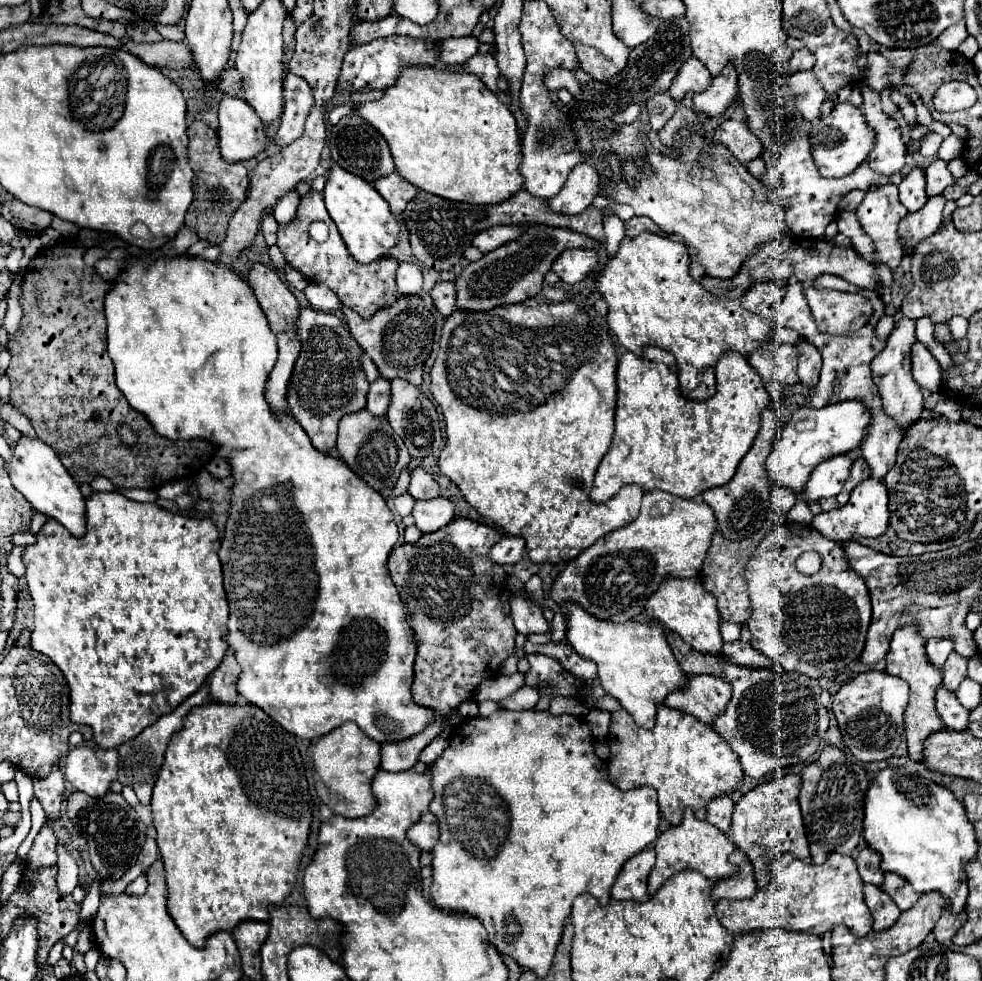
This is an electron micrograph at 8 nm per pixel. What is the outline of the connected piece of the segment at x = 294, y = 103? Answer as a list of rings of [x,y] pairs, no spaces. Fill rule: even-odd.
[[[289,74],[283,82],[283,88],[285,88],[283,92],[285,110],[281,118],[281,128],[273,140],[279,148],[285,148],[287,144],[295,142],[303,134],[305,118],[313,108],[313,94],[311,94],[311,88],[307,88],[307,82],[303,78]]]

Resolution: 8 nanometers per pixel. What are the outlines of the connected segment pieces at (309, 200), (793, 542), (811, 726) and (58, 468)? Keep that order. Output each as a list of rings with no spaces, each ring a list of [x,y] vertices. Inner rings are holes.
[[[307,192],[305,196],[301,196],[301,204],[297,208],[295,218],[285,224],[279,226],[279,242],[277,246],[281,248],[281,252],[285,254],[287,262],[299,270],[303,276],[307,276],[307,280],[311,282],[323,282],[327,284],[337,296],[339,300],[349,306],[351,310],[355,310],[361,318],[369,320],[377,310],[393,304],[397,300],[397,286],[395,286],[395,270],[397,270],[397,262],[393,258],[379,258],[371,264],[357,264],[351,254],[347,252],[339,230],[333,226],[333,220],[329,218],[327,210],[325,210],[325,202],[323,202],[323,194],[321,192]],[[313,220],[323,220],[329,226],[329,240],[323,244],[317,244],[307,228]]]
[[[789,522],[777,526],[767,534],[767,538],[759,544],[755,556],[749,560],[745,578],[751,596],[751,618],[747,622],[747,628],[753,634],[751,646],[771,658],[775,664],[783,666],[783,670],[795,670],[811,678],[819,678],[827,670],[845,670],[847,664],[855,662],[861,656],[867,624],[871,622],[871,600],[865,580],[849,566],[841,542],[833,542],[817,534],[811,524]],[[807,550],[819,552],[819,556],[823,558],[819,572],[811,576],[799,574],[795,568],[795,560]]]
[[[669,632],[667,640],[677,662],[689,676],[713,674],[731,684],[731,702],[725,712],[713,722],[713,730],[731,744],[747,776],[759,780],[775,768],[803,764],[813,758],[829,728],[829,714],[819,702],[821,688],[817,680],[799,676],[799,688],[791,688],[779,672],[773,672],[769,668],[741,668],[731,664],[723,654],[701,654],[685,644],[675,632]],[[763,762],[773,764],[769,764],[769,768],[763,768]]]
[[[21,436],[19,444],[15,446],[13,458],[5,464],[7,474],[11,476],[13,486],[25,496],[25,500],[47,518],[57,520],[63,524],[73,536],[85,536],[85,496],[81,494],[79,486],[71,478],[71,474],[65,470],[61,460],[57,458],[55,450],[49,448],[41,440],[31,440],[27,436]]]

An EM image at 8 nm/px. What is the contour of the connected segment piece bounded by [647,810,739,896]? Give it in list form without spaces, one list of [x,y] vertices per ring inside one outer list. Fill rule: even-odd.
[[[685,810],[683,822],[679,826],[675,826],[675,828],[669,828],[667,832],[663,832],[655,842],[657,862],[655,862],[655,868],[649,874],[648,893],[653,896],[663,886],[663,882],[667,878],[671,878],[673,874],[683,872],[683,870],[697,870],[711,882],[717,882],[721,878],[731,878],[733,874],[739,872],[727,860],[727,856],[733,852],[733,848],[735,846],[725,838],[723,832],[719,832],[715,826],[711,826],[705,820],[703,822],[697,820],[691,810]]]

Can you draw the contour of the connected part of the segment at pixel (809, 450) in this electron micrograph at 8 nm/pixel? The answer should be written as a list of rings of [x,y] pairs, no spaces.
[[[847,400],[823,408],[801,406],[791,414],[789,422],[779,430],[773,442],[773,450],[765,460],[765,470],[777,486],[785,486],[799,496],[801,490],[805,490],[805,482],[809,480],[809,474],[817,464],[821,464],[833,454],[859,450],[869,424],[871,424],[871,412],[859,400]]]

